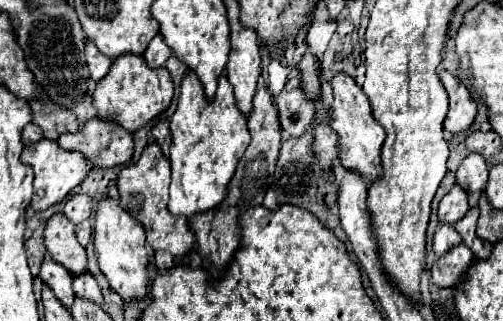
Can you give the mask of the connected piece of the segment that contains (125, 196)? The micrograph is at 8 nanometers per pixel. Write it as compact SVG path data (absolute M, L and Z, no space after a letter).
M149 144L139 162L125 166L117 178L117 188L119 188L119 198L121 198L121 208L125 208L127 214L133 216L133 220L137 220L145 232L147 232L147 244L159 252L171 252L173 256L185 256L193 250L195 244L195 236L189 230L187 218L183 216L173 216L167 210L167 200L169 200L169 180L171 180L171 172L169 172L169 160L163 156L161 148L157 144Z

